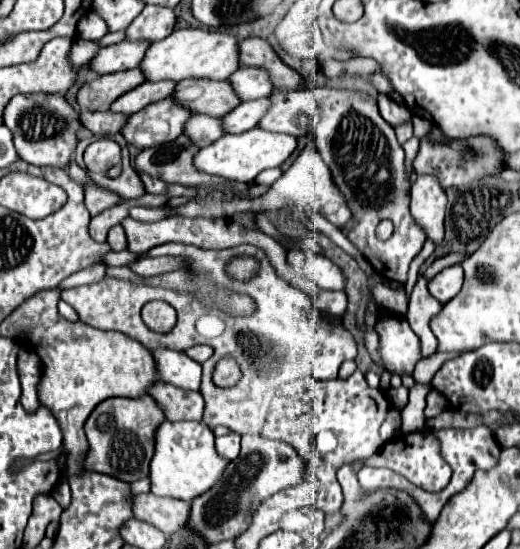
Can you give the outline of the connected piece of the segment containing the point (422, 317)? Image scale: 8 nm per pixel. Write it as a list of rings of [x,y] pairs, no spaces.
[[[419,275],[419,279],[411,291],[411,297],[409,297],[409,311],[405,315],[411,329],[421,339],[423,357],[433,355],[437,349],[437,339],[429,327],[429,321],[443,309],[443,305],[429,293],[427,283],[429,283],[429,279],[425,275]]]

